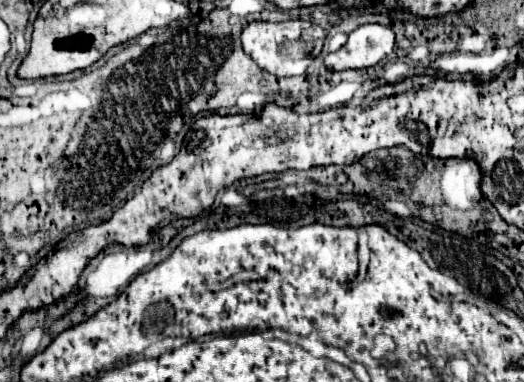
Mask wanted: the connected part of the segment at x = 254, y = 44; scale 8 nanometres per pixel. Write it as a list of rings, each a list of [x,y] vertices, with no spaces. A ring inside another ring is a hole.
[[[288,20],[288,22],[250,22],[242,32],[242,46],[246,54],[264,70],[276,76],[296,76],[304,74],[310,62],[320,54],[326,40],[326,32],[308,20]]]

